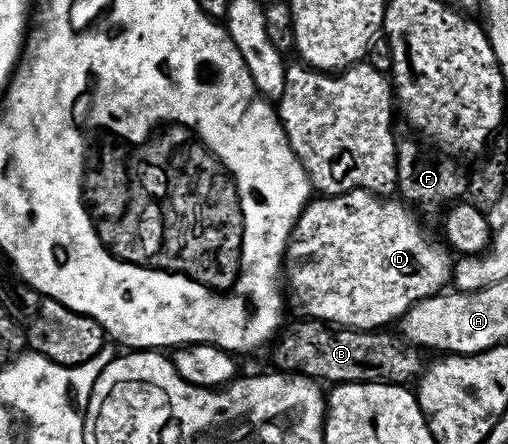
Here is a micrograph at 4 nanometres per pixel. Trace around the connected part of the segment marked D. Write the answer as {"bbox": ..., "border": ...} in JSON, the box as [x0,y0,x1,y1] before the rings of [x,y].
{"bbox":[288,188,451,330],"border":[[[357,188],[323,201],[323,204],[311,203],[302,212],[300,227],[292,236],[293,247],[295,244],[302,256],[288,264],[288,272],[290,268],[294,275],[294,285],[290,292],[288,288],[289,299],[291,296],[299,300],[306,311],[303,313],[309,319],[321,320],[330,326],[378,330],[390,326],[393,320],[394,323],[401,321],[403,314],[414,304],[439,295],[451,283],[451,249],[441,239],[433,240],[422,229],[417,214],[409,212],[414,210],[401,199],[383,198],[379,193]]]}

